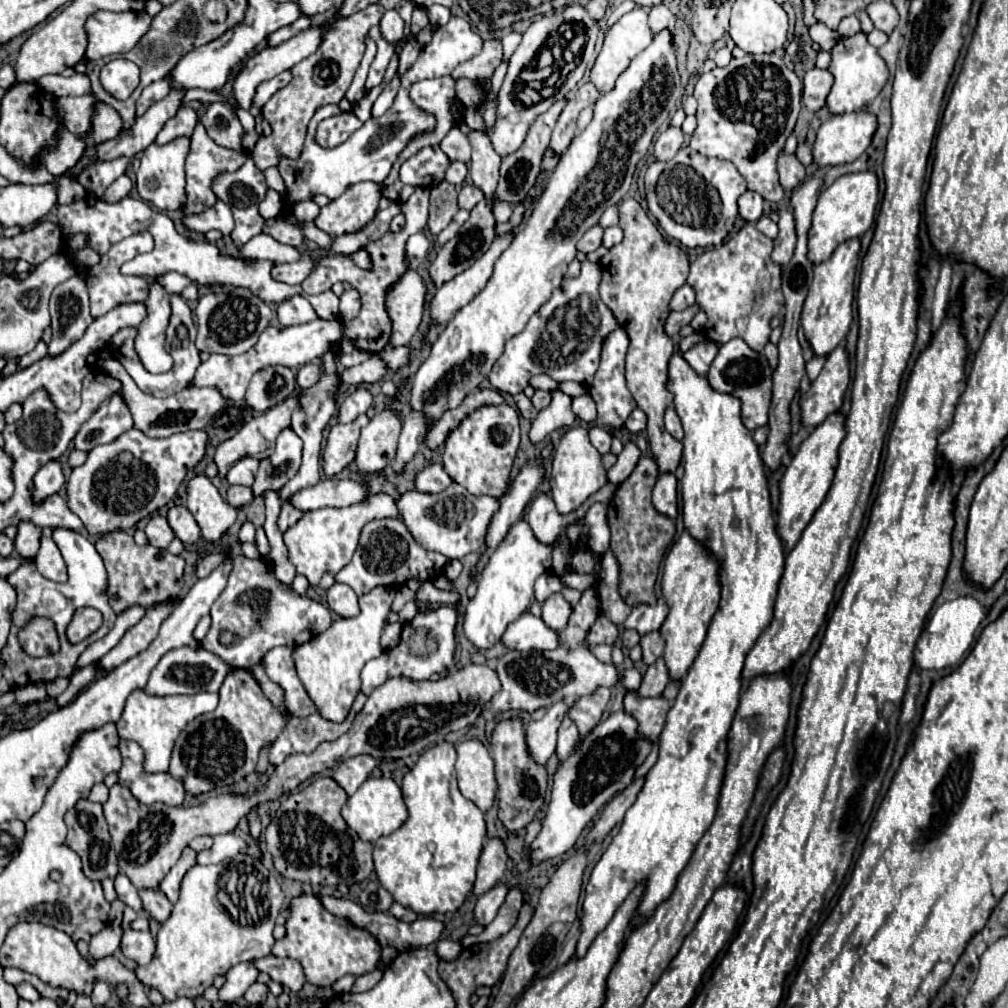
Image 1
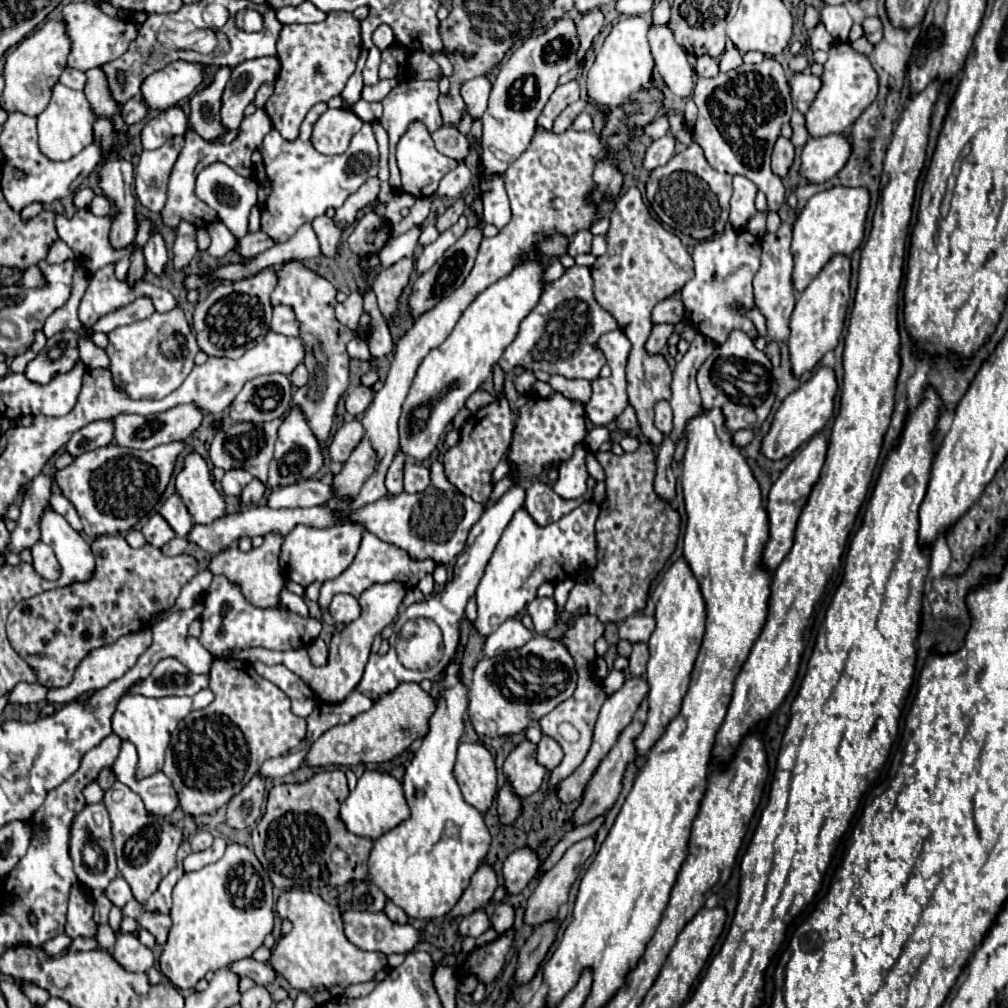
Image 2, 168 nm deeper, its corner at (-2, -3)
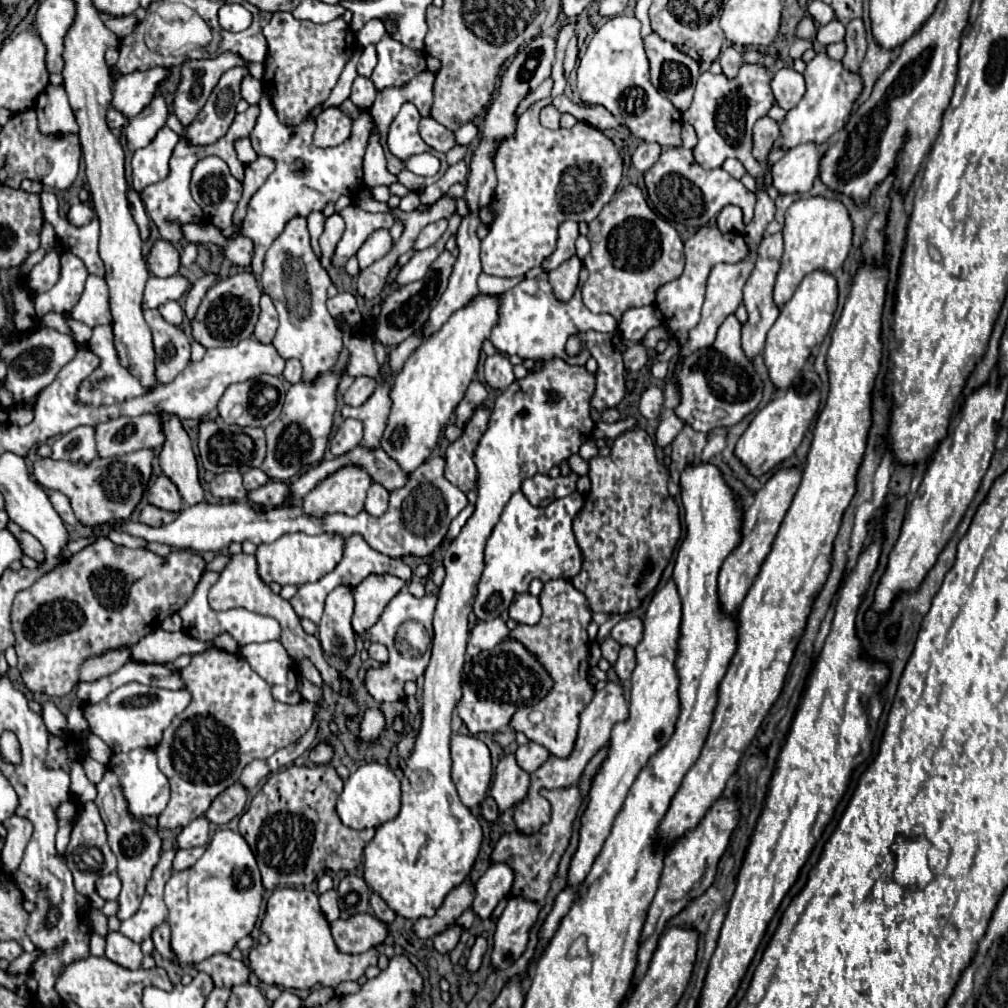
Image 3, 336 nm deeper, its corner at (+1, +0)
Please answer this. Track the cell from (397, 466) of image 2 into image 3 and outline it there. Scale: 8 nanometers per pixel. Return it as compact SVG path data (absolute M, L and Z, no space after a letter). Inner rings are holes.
M373 482L371 488L369 488L369 492L367 492L365 510L371 516L381 516L387 510L387 502L389 502L389 490L383 490L383 486L379 486L377 482Z

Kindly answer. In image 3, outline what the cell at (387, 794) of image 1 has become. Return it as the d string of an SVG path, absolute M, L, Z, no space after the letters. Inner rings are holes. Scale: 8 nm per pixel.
M369 762L359 766L345 782L345 788L337 800L337 814L345 826L365 830L377 828L383 822L395 818L395 814L399 814L399 806L401 806L401 784L397 776L387 766L379 762Z

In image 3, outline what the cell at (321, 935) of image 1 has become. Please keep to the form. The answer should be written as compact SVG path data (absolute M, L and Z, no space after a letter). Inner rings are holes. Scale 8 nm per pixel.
M295 887L277 888L269 902L261 930L269 936L267 946L255 946L249 952L249 966L265 984L309 990L315 984L335 988L345 980L359 980L369 966L377 966L375 948L365 954L343 954L331 938L329 922L319 906L319 896Z

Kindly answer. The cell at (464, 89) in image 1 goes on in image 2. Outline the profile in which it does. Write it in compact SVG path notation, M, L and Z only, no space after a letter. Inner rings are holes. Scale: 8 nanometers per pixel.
M476 77L462 85L460 93L462 93L464 103L468 105L468 113L470 113L472 121L478 121L482 117L482 113L486 111L490 89L492 89L492 85L490 85L488 77Z

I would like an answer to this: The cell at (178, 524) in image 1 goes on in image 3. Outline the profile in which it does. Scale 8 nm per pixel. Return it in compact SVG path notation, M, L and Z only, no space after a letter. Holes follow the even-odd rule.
M159 476L153 482L153 486L149 488L149 504L157 506L161 510L173 512L173 514L179 514L183 508L181 494L179 494L177 486L167 476Z

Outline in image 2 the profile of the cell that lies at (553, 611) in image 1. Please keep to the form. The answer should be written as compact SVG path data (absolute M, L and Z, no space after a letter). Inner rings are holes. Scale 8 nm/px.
M534 599L526 605L528 615L534 623L534 633L538 635L546 635L550 629L554 629L554 621L556 621L556 605L552 599Z

